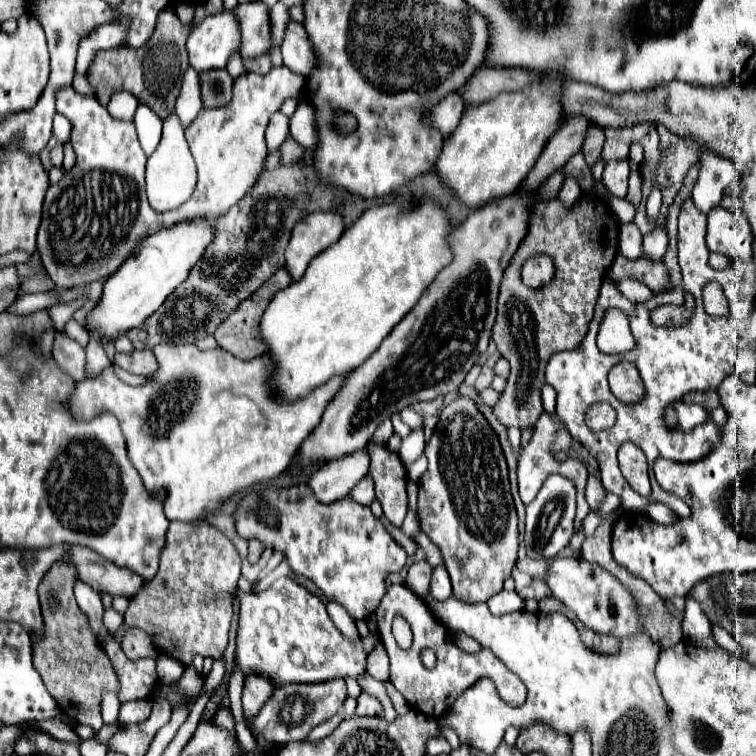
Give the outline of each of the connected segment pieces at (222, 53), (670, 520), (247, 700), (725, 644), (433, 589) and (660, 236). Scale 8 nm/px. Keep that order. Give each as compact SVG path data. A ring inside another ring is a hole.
M220 12L196 24L188 36L186 50L196 72L226 68L230 56L240 48L240 26L234 12Z
M650 504L646 508L646 516L654 518L658 524L674 524L678 520L678 516L664 504Z
M248 678L244 684L244 692L242 692L242 710L246 714L246 718L256 716L260 712L260 708L268 702L268 698L272 696L272 686L266 680L260 678Z
M712 624L712 632L719 646L735 654L739 648L739 643L725 630L716 624Z
M436 566L432 572L432 582L430 582L430 594L436 600L448 600L452 596L452 586L450 578L446 574L444 566Z
M656 226L646 238L644 238L644 252L646 260L660 260L668 248L668 234L666 226Z

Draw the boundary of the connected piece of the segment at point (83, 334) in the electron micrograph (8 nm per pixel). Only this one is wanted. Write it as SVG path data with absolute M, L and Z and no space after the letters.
M70 320L68 324L66 324L66 334L70 336L70 338L74 338L82 348L86 348L86 344L88 344L88 332L76 322L76 320Z

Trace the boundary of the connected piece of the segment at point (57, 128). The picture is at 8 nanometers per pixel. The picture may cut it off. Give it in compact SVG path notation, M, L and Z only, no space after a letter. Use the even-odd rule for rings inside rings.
M56 114L56 116L54 116L52 134L54 134L54 138L56 138L60 144L64 144L64 142L70 138L70 122L68 122L62 114Z

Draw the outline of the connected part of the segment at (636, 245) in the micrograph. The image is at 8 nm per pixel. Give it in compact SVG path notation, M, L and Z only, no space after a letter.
M633 222L620 224L618 237L618 252L628 260L637 260L643 256L640 231Z

